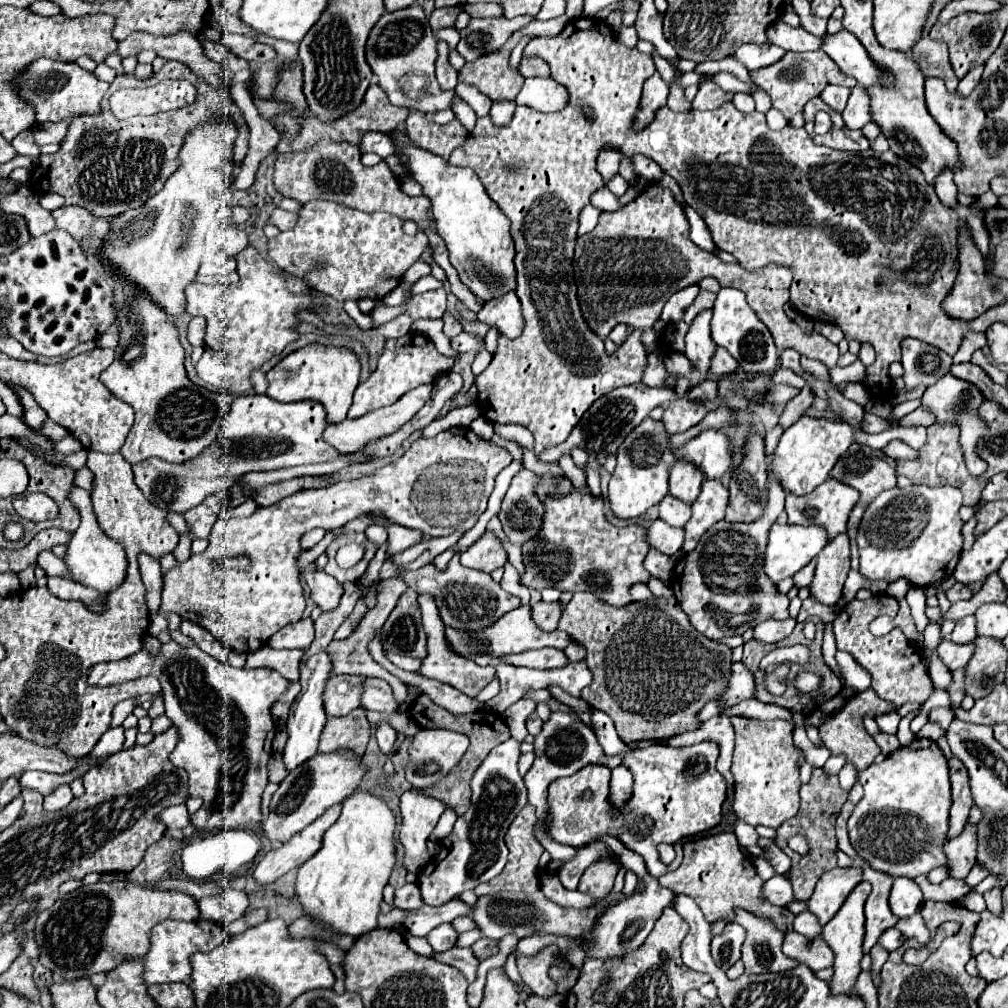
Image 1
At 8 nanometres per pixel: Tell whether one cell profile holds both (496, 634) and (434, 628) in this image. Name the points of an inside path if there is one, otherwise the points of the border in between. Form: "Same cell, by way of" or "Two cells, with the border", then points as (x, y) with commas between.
Two cells, with the border (446, 627), (447, 639), (457, 653), (463, 654), (463, 657), (467, 657), (467, 659), (472, 659), (477, 665), (487, 666), (495, 664)

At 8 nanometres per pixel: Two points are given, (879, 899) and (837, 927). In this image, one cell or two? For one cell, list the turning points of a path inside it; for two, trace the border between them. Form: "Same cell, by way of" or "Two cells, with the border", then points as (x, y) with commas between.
Two cells, with the border (862, 880), (868, 881), (872, 885), (871, 894), (868, 896), (864, 906), (864, 916), (866, 919), (863, 941), (864, 953)

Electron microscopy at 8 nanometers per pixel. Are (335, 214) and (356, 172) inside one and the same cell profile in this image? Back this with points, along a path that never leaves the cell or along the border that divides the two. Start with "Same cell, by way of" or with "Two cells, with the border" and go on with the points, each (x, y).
Two cells, with the border (302, 204), (314, 200), (327, 200), (340, 203), (351, 209), (364, 211), (365, 213), (390, 213), (399, 217), (401, 221)

